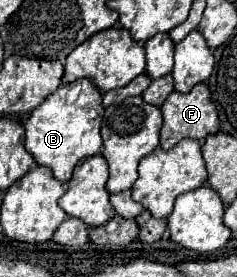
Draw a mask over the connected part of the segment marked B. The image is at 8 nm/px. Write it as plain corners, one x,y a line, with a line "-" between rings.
76,80
72,84
62,84
54,90
46,100
30,112
26,120
26,150
34,156
38,166
46,166
52,170
54,178
60,182
68,182
72,178
74,166
100,152
102,138
100,138
100,122
104,116
102,94
100,90
88,80

